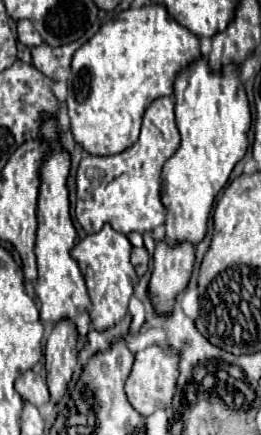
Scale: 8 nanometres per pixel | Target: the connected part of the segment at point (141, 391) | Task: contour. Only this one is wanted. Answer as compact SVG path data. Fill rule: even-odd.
M153 345L153 347L147 347L147 349L135 353L135 363L133 363L133 371L125 383L125 393L129 397L129 403L141 415L151 415L157 409L167 409L171 405L171 399L177 391L179 361L181 361L181 355L177 351L165 353L165 349L159 345Z

